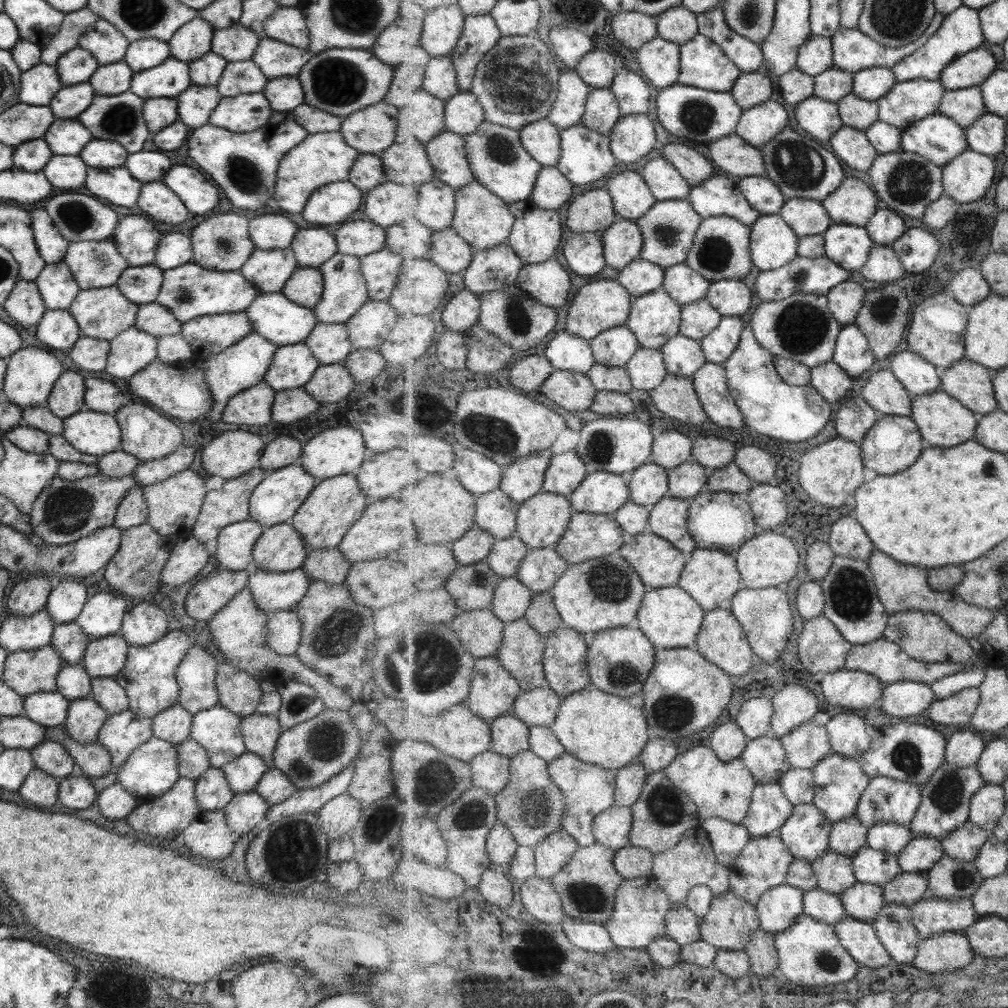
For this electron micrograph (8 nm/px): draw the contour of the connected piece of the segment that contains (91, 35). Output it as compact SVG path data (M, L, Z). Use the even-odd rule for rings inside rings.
M95 19L79 35L76 49L87 51L98 66L123 61L129 42L106 20Z

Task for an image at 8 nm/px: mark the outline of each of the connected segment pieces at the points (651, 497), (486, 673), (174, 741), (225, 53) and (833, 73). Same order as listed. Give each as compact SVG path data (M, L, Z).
M653 462L640 466L627 476L630 500L641 506L657 505L670 492L668 469Z
M495 656L478 658L471 696L466 704L475 714L492 722L500 716L513 714L521 690L518 679Z
M177 704L160 710L151 719L150 729L154 738L175 746L190 737L191 721L192 715Z
M238 22L221 30L214 30L210 51L227 62L249 60L258 45L254 32L241 26Z
M833 66L815 78L814 95L838 103L854 92L854 74Z

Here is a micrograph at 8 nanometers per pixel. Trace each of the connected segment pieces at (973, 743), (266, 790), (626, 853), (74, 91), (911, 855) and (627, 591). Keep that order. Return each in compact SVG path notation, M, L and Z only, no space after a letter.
M955 732L947 742L946 762L961 768L976 767L985 750L985 742L977 734Z
M272 766L261 776L252 791L271 806L287 800L296 791L296 788L287 777Z
M629 845L616 849L614 865L625 879L650 877L654 871L654 854L647 848Z
M88 81L62 86L48 104L54 118L75 119L93 100L93 89Z
M915 835L910 844L898 856L902 872L925 873L934 868L945 855L942 839Z
M614 553L607 557L570 565L555 583L551 592L559 614L567 626L581 633L627 627L637 618L639 608L649 586L622 555Z

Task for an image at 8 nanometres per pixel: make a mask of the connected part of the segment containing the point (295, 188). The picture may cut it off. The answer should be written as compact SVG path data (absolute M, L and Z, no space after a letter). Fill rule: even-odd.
M339 131L308 134L295 148L280 158L272 200L279 204L279 208L283 208L291 214L299 214L301 210L304 210L306 199L320 186L330 182L348 180L350 168L357 156L359 153L354 148L347 146Z

